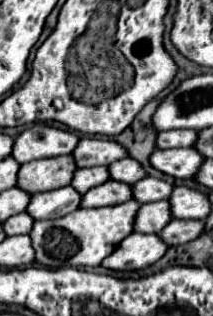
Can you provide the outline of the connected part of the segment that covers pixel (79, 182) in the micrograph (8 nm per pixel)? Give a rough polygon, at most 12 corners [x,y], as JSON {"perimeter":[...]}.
{"perimeter":[[105,167],[77,169],[73,189],[85,193],[109,179]]}

